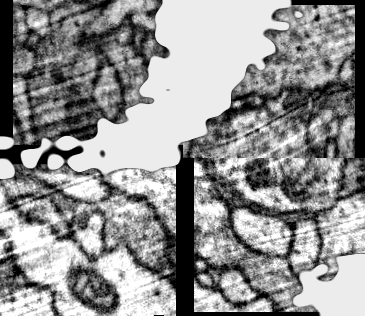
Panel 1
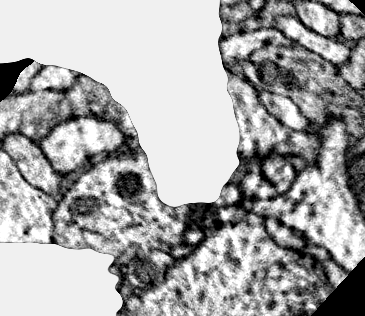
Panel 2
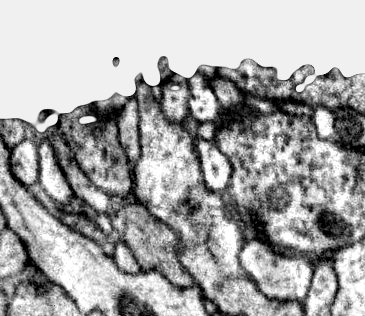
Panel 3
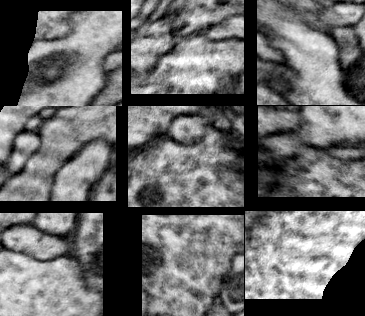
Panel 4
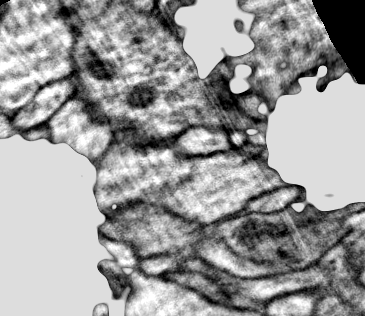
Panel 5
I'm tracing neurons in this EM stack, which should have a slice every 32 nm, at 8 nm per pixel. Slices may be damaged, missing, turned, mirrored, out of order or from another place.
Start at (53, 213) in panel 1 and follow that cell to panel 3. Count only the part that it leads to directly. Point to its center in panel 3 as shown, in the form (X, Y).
(80, 225)

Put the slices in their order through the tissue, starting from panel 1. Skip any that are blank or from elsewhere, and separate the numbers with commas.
1, 2, 5, 3, 4

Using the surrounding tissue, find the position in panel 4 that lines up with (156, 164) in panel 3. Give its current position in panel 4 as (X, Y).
(203, 58)

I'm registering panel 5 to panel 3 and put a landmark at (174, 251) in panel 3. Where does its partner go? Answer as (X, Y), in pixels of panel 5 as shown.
(137, 221)

